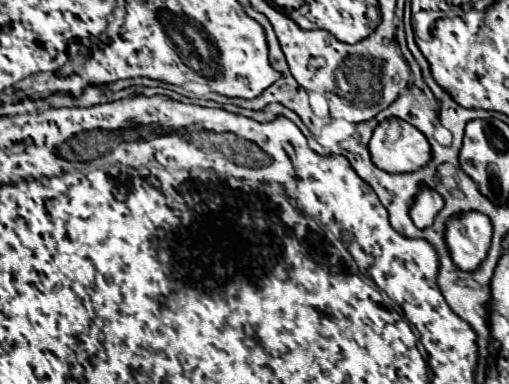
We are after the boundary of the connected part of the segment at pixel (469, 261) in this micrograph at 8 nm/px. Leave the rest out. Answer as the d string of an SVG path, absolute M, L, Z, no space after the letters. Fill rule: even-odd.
M464 212L446 224L446 244L460 270L474 272L488 254L492 224L480 212Z

